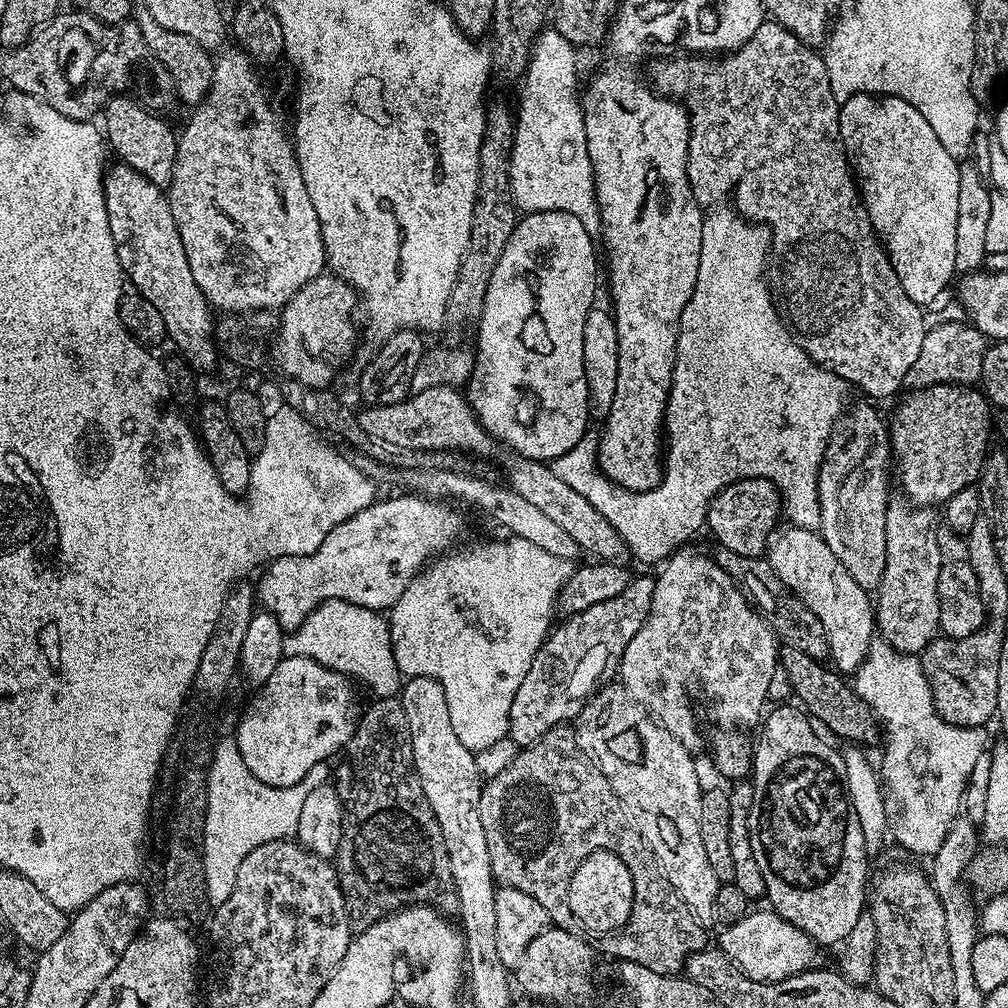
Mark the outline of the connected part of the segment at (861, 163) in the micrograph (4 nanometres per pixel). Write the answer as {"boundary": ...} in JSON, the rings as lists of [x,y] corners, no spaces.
{"boundary":[[[858,92],[851,96],[850,99],[843,101],[840,106],[840,136],[844,139],[844,150],[848,153],[848,159],[854,169],[854,175],[858,181],[858,187],[862,197],[862,203],[868,217],[872,222],[872,230],[880,238],[884,251],[888,253],[893,270],[898,274],[898,278],[902,282],[902,290],[906,290],[906,294],[910,294],[910,298],[914,303],[921,306],[935,305],[940,295],[948,288],[952,276],[957,275],[955,268],[955,239],[957,237],[958,223],[958,186],[959,172],[961,165],[952,157],[952,148],[944,144],[938,134],[934,134],[930,122],[926,122],[926,118],[922,114],[918,114],[918,110],[914,106],[910,106],[908,100],[903,100],[891,94],[873,94],[870,92]]]}

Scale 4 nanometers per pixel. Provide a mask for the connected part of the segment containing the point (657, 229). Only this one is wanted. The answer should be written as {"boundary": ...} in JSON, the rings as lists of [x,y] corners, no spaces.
{"boundary":[[[608,68],[600,72],[582,92],[584,125],[586,126],[586,150],[590,154],[590,166],[594,174],[596,187],[595,207],[600,207],[600,228],[604,231],[604,248],[608,251],[608,277],[606,283],[610,289],[610,308],[616,317],[618,330],[618,387],[614,390],[614,406],[602,422],[604,433],[599,433],[596,460],[600,463],[600,473],[610,482],[622,486],[631,492],[649,492],[660,485],[662,475],[662,433],[664,431],[664,411],[668,405],[668,395],[672,385],[672,371],[676,365],[676,343],[680,333],[682,310],[694,294],[698,282],[698,262],[702,250],[702,226],[705,213],[694,198],[688,181],[688,112],[683,104],[666,96],[657,94],[643,79],[639,80],[628,68]]]}

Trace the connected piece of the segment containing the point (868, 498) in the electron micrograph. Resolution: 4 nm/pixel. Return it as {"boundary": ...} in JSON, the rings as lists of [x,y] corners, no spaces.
{"boundary":[[[853,403],[847,409],[845,415],[840,417],[840,423],[832,432],[832,437],[828,440],[828,445],[824,451],[824,457],[820,463],[820,473],[818,474],[818,502],[820,503],[820,537],[826,542],[826,546],[830,546],[830,550],[834,550],[834,558],[838,558],[838,562],[842,562],[842,566],[846,566],[846,570],[850,570],[850,578],[854,578],[854,582],[858,582],[858,586],[862,586],[867,590],[876,590],[880,585],[882,574],[886,570],[886,510],[890,499],[890,491],[888,492],[888,472],[890,476],[890,461],[892,460],[892,437],[890,435],[889,425],[883,420],[874,409],[868,404]]]}

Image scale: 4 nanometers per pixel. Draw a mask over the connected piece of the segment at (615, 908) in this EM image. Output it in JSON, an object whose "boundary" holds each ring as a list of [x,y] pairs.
{"boundary":[[[592,851],[571,876],[568,900],[573,919],[586,929],[606,934],[627,924],[633,910],[633,876],[623,857],[610,851]]]}

